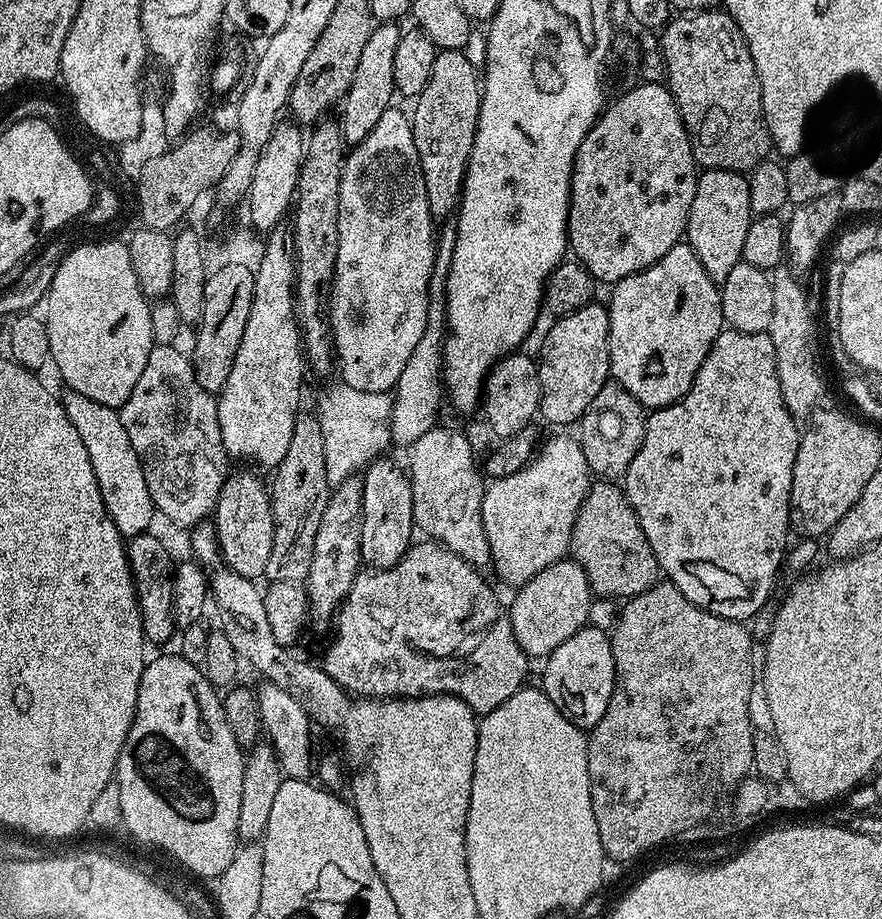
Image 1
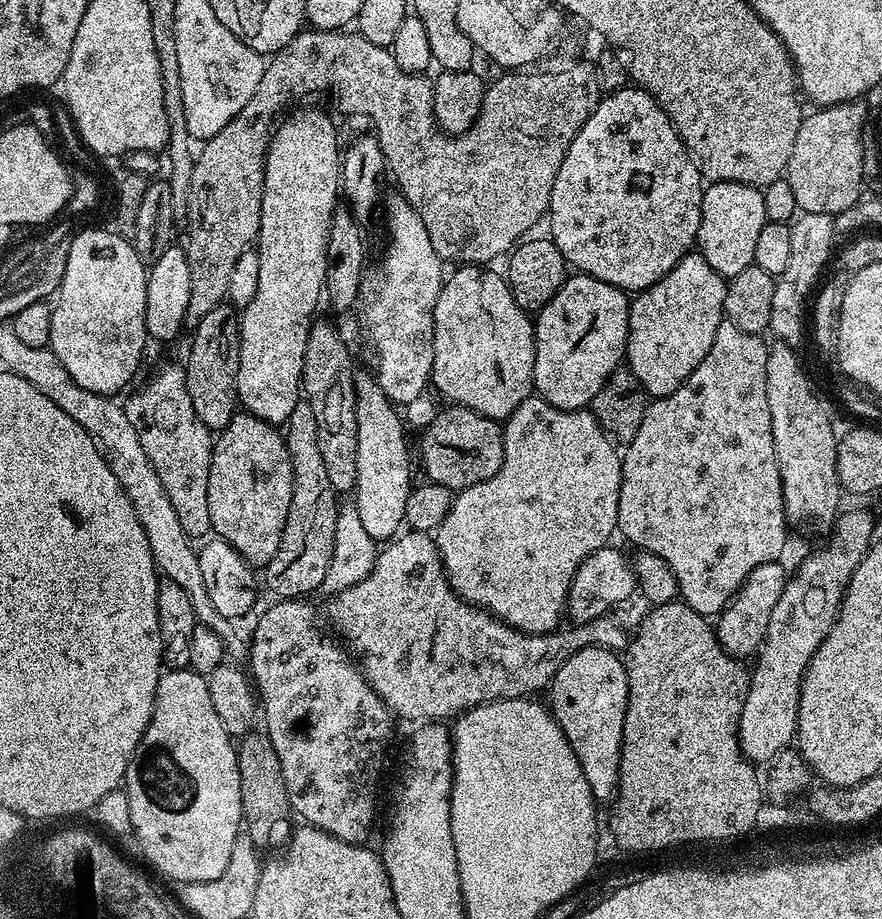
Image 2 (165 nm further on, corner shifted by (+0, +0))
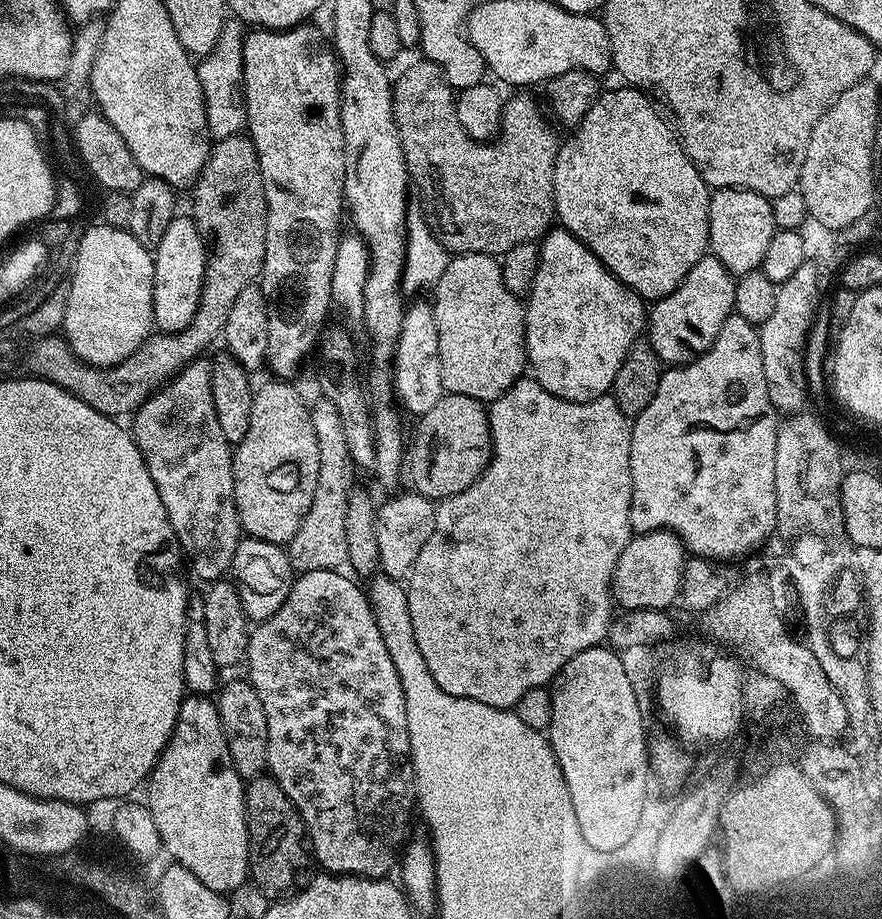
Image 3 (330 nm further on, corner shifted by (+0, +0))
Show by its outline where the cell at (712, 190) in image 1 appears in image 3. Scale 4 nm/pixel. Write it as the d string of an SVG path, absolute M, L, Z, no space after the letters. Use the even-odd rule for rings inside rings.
M718 188L710 195L708 215L708 246L711 255L717 256L733 277L755 272L766 258L770 238L778 231L772 213L772 200L745 188Z

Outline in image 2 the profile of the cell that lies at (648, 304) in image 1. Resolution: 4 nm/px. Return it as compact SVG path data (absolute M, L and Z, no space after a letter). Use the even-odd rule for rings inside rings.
M693 246L649 284L631 293L624 346L654 346L654 338L662 338L662 396L678 390L706 362L706 354L714 350L718 330L728 311L729 279L706 258L702 249Z

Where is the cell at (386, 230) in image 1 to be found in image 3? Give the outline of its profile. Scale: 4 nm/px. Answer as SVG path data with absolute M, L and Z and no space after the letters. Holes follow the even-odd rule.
M427 299L420 300L417 304L407 305L402 330L396 347L394 361L394 396L404 403L408 412L413 412L413 417L419 418L431 410L434 402L438 402L445 395L442 382L442 362L438 358L438 326L434 323L432 305Z

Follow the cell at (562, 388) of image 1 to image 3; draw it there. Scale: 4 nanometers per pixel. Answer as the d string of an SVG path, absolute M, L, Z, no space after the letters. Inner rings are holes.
M556 226L551 229L552 233L548 237L545 235L539 241L540 261L538 262L538 270L534 274L534 282L532 289L529 290L526 297L526 307L524 310L524 346L526 349L526 364L530 369L531 375L539 384L550 394L554 394L563 400L570 402L590 402L599 396L606 396L611 393L612 383L618 374L618 370L622 370L622 362L626 358L626 354L641 339L642 333L646 328L646 304L641 300L635 292L631 292L627 286L614 276L609 268L594 255L591 250L585 246L578 238L574 238L574 234L570 234L564 228Z

